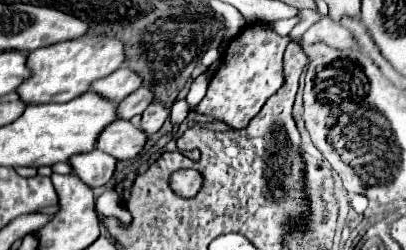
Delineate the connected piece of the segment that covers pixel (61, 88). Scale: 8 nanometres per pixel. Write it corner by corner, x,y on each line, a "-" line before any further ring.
93,36
89,40
77,38
59,44
51,44
39,50
33,50
27,56
27,66
31,68
31,78
25,80
17,92
29,104
45,102
69,102
85,92
99,78
109,76
125,62
125,44
109,36

